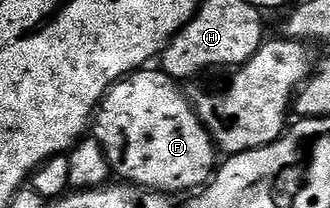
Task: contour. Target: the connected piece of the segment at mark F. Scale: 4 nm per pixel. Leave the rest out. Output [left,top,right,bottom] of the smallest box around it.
[91,70,219,192]

